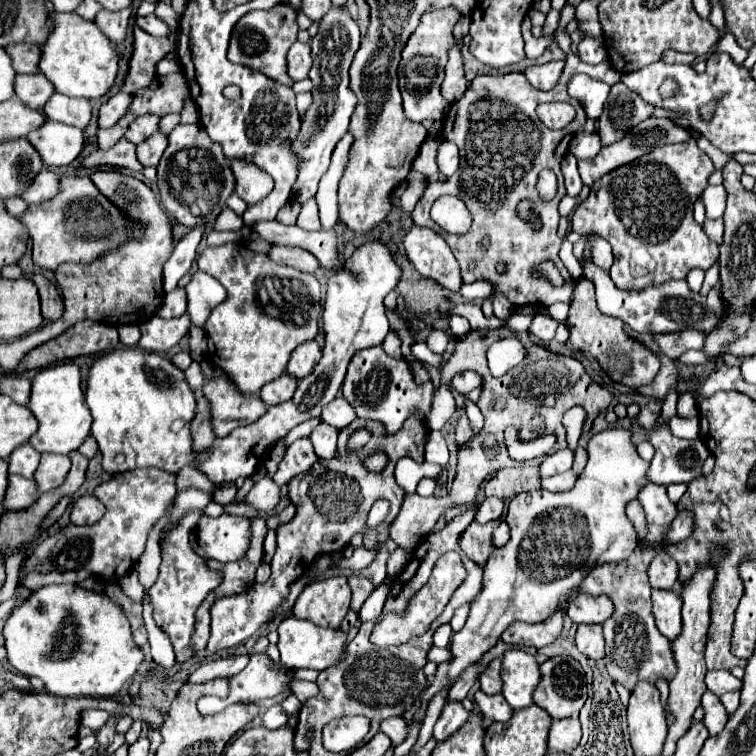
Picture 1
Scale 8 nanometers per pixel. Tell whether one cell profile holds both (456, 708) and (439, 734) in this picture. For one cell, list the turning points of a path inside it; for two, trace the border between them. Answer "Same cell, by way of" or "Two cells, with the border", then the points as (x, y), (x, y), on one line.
Same cell, by way of (456, 718), (444, 735)

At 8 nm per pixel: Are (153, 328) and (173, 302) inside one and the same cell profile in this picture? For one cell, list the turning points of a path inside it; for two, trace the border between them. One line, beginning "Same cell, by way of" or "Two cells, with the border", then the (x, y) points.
Two cells, with the border (155, 316), (163, 317), (166, 319), (173, 319), (187, 314)

